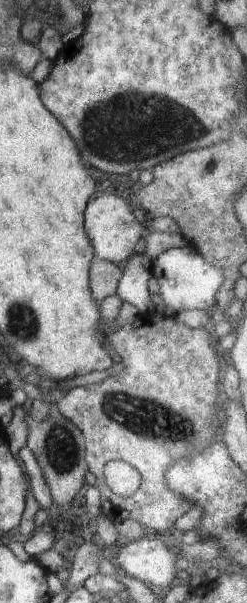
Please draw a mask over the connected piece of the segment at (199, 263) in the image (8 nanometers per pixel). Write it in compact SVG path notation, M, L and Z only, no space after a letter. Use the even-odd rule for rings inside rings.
M170 248L159 254L152 262L152 276L157 279L159 285L159 295L163 300L163 306L155 306L155 311L166 315L164 309L171 307L174 313L187 310L199 310L210 312L216 305L216 295L221 283L223 283L223 273L215 265L209 265L206 259L197 251L189 248Z

